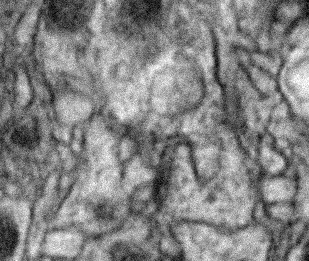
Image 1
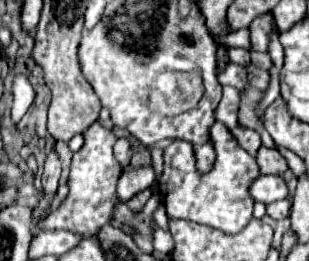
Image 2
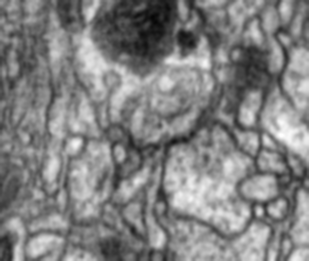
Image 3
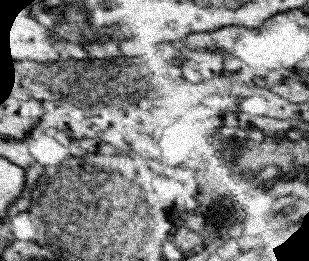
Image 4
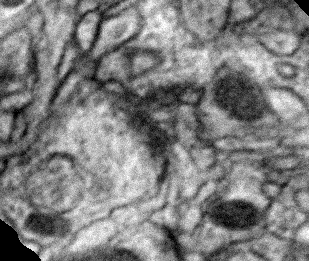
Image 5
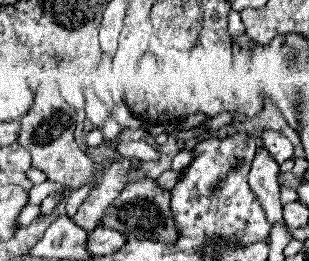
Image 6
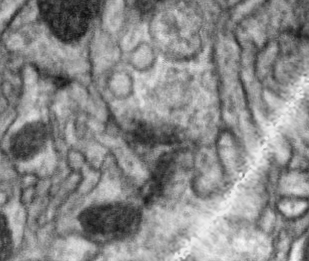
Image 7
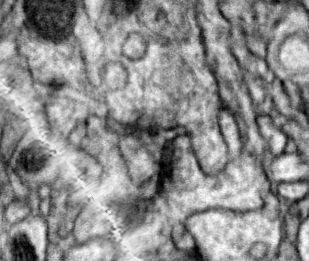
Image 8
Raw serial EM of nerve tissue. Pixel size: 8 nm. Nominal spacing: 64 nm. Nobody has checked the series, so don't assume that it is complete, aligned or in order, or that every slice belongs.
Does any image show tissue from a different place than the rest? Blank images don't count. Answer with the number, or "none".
4

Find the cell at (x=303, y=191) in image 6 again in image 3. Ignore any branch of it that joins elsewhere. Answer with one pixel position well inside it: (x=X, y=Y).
(x=260, y=188)

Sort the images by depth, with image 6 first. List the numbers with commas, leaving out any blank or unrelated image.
6, 5, 7, 8, 1, 2, 3

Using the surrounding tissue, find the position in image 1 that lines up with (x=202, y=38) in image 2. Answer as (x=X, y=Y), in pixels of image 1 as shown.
(x=202, y=38)

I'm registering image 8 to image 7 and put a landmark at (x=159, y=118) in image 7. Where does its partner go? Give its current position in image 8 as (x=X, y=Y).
(x=158, y=105)

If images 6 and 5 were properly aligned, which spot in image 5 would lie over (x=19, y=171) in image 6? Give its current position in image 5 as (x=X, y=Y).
(x=283, y=207)

